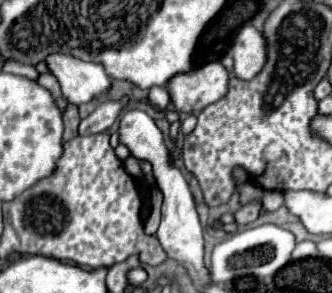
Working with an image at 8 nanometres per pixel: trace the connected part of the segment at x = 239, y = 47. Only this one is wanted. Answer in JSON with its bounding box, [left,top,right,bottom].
[232,24,266,80]

